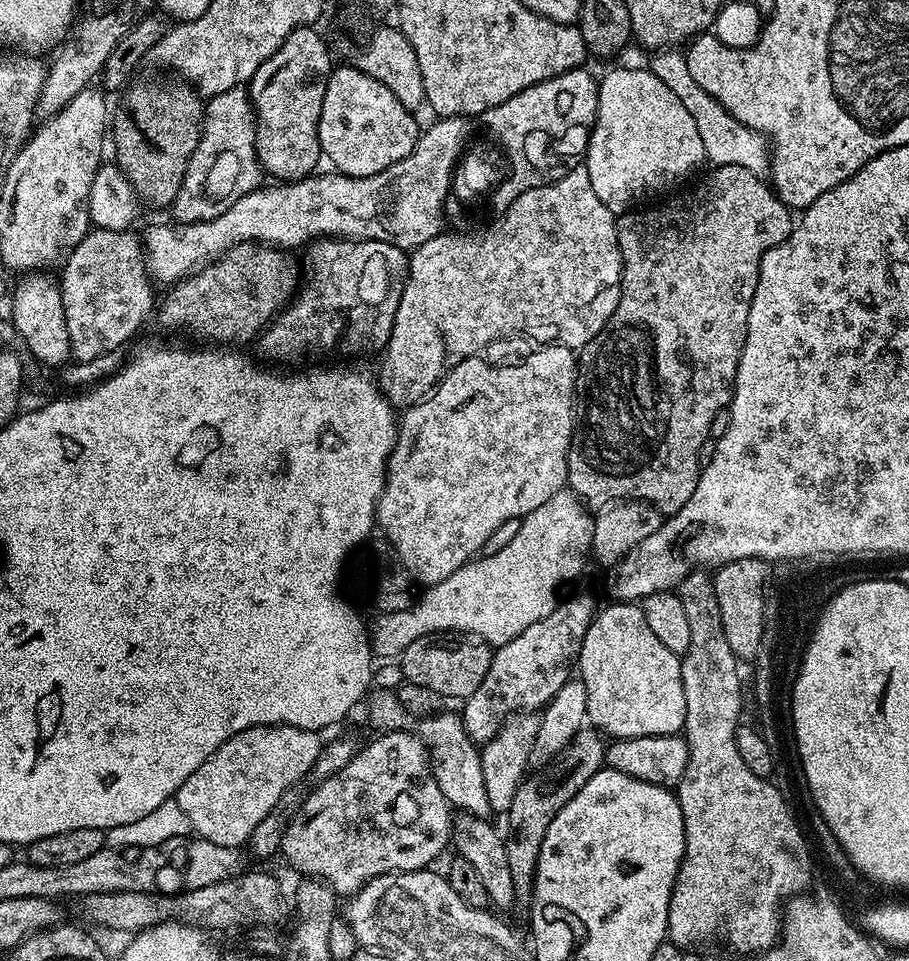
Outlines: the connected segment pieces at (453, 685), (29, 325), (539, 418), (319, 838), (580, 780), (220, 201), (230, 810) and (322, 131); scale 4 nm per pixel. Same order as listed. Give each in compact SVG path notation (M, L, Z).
M437 634L410 642L410 646L400 653L398 663L410 683L440 696L467 698L482 686L482 678L486 678L486 670L490 670L493 651L493 645L474 636Z
M33 270L21 275L10 292L12 318L19 339L28 347L31 359L41 365L61 366L72 356L70 331L67 330L66 313L57 277L44 270Z
M550 344L543 350L536 350L540 352L532 352L525 358L521 364L504 364L501 368L495 368L492 364L487 364L486 361L480 360L479 355L474 355L469 360L463 360L454 365L444 379L436 385L434 391L425 396L418 404L413 404L411 408L403 409L402 415L398 420L398 431L396 433L396 445L394 450L388 456L388 471L384 474L384 493L380 496L380 501L376 504L376 522L379 531L384 531L384 536L387 543L390 545L396 557L400 560L400 564L412 577L413 581L420 586L431 586L442 582L450 574L454 574L454 570L458 570L463 564L467 564L469 560L473 559L483 549L486 538L490 538L490 534L494 534L494 530L498 530L498 526L502 526L502 522L507 520L520 520L526 514L530 514L534 510L538 510L538 506L542 506L542 502L546 502L546 498L550 498L555 492L561 491L565 487L568 479L568 469L570 461L568 461L568 451L572 448L572 399L575 401L578 396L578 356L573 349L568 348L564 344Z
M388 730L377 740L372 740L368 745L361 747L355 758L338 774L330 778L319 781L315 785L313 792L309 791L305 795L304 801L300 803L300 808L294 814L294 818L286 826L284 837L280 842L279 855L288 859L287 867L299 873L304 878L319 878L333 889L337 897L351 898L362 886L366 886L374 878L385 876L391 872L418 872L427 869L444 852L444 847L449 847L450 837L453 835L454 812L450 807L447 798L442 794L438 782L432 773L432 761L428 755L428 750L420 740L419 735L408 733L408 730Z
M591 726L581 728L579 734L570 743L557 751L556 755L544 765L529 771L518 786L518 794L514 794L514 802L510 802L510 810L506 814L508 834L504 840L507 861L510 862L511 877L528 876L531 882L536 881L538 854L542 854L542 838L546 838L546 830L550 830L550 822L605 767L604 749L606 740L597 729Z
M247 87L231 88L207 101L204 110L204 129L198 146L190 158L190 166L186 166L186 178L177 192L176 200L170 205L170 212L176 215L173 217L181 224L213 220L226 214L226 210L230 210L230 206L234 206L234 202L238 202L238 198L257 191L262 184L260 176L262 177L262 169L260 156L256 153L254 101Z
M289 724L254 726L234 734L176 791L175 801L186 814L189 829L223 848L247 845L258 822L276 811L278 798L311 773L322 747L321 733Z
M354 66L333 67L326 82L326 98L322 98L322 118L318 118L318 138L323 159L329 160L332 163L329 165L335 171L346 176L378 174L414 150L421 129L416 128L416 120L412 116L415 115L409 108L402 106L402 102L398 102L396 95L382 82L370 78Z

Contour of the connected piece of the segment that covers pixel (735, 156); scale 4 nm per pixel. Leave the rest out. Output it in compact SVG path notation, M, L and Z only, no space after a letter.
M656 50L651 56L650 71L662 78L662 82L666 82L666 86L670 86L671 92L680 99L682 106L690 110L690 118L694 118L694 126L698 126L698 135L702 138L705 157L709 161L713 160L713 165L742 166L756 176L763 177L770 168L770 145L765 136L738 122L738 118L731 116L713 96L702 90L702 86L698 86L698 82L694 82L688 57L683 51Z

